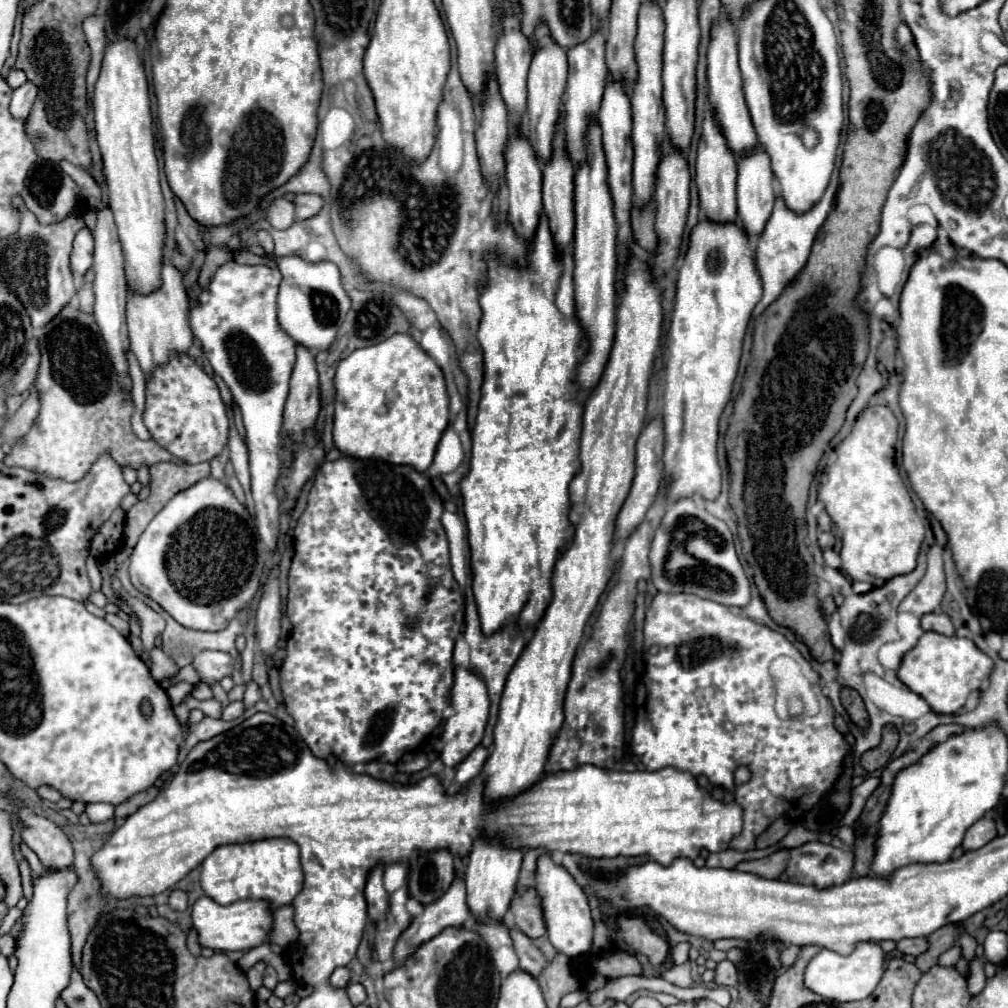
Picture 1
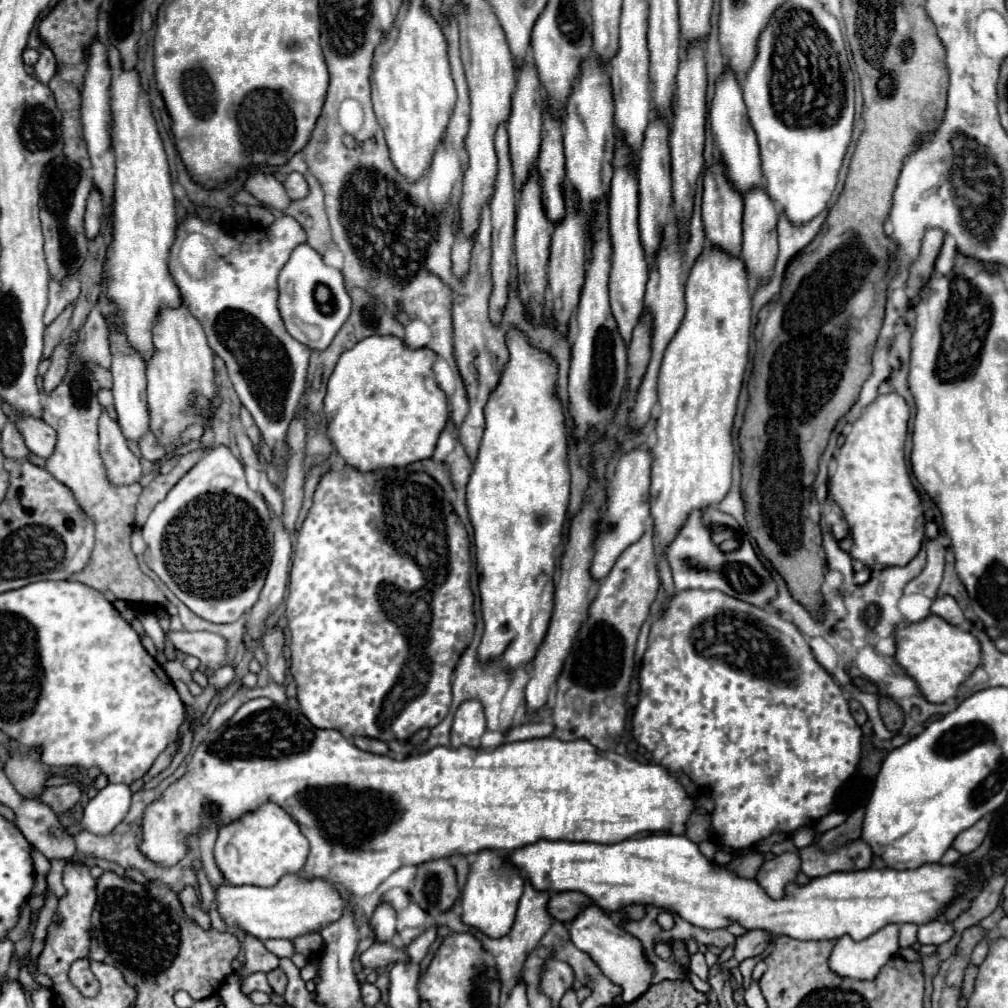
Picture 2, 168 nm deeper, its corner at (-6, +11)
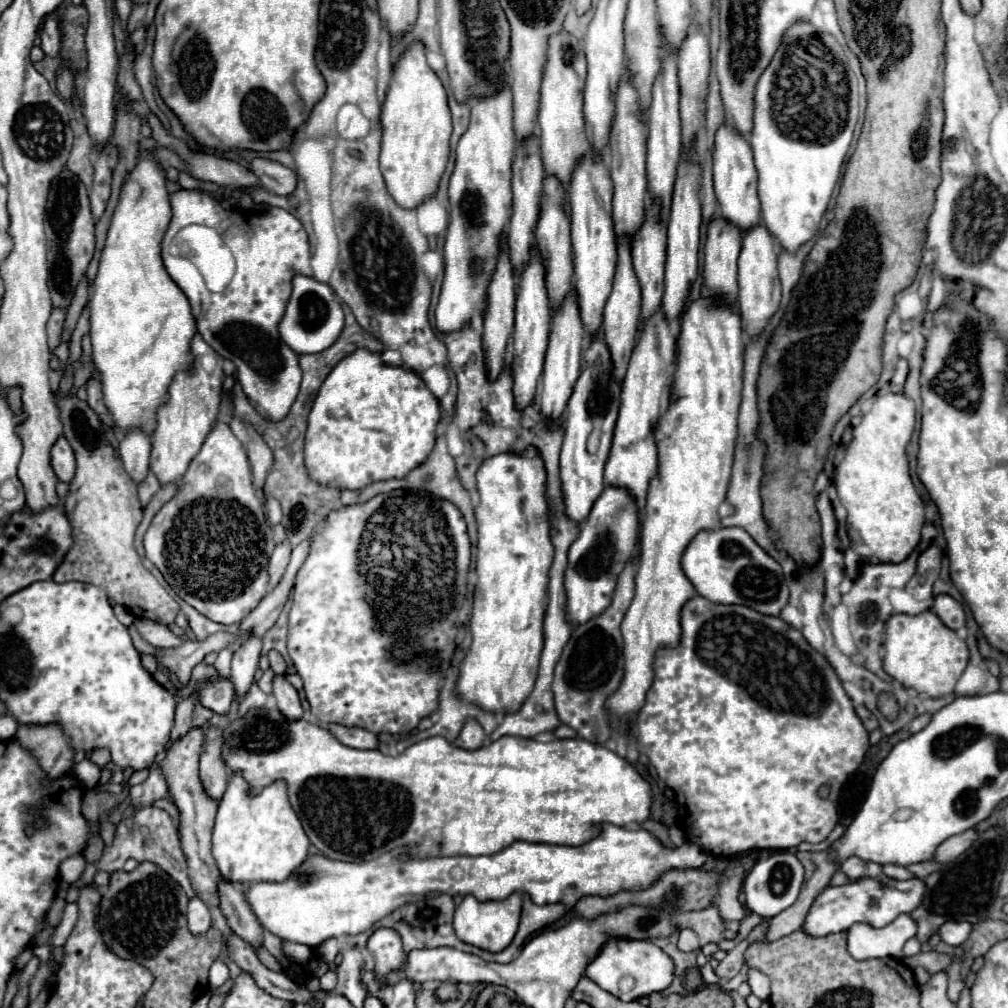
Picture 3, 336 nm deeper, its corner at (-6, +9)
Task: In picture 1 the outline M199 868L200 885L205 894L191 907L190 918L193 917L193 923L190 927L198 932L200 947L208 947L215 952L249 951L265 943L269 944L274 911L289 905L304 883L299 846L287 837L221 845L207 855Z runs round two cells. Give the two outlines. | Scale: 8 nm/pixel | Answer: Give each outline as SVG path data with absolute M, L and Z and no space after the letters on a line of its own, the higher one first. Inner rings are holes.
M287 837L221 845L207 855L199 868L205 895L224 906L242 899L267 900L275 911L289 905L304 883L299 846Z
M203 895L191 907L193 923L190 927L198 932L200 947L208 947L215 952L249 951L265 943L270 943L269 932L273 927L274 910L267 900L242 899L230 905L219 905L211 897Z

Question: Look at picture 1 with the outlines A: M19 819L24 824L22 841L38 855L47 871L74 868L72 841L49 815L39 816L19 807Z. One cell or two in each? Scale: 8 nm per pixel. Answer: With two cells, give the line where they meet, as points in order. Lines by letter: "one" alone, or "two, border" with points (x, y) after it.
A: one

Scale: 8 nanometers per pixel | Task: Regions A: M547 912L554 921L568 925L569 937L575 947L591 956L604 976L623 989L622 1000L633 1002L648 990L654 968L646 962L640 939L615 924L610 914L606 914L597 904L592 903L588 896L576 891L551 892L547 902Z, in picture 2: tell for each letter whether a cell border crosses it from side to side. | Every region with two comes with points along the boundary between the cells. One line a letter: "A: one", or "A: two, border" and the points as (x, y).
A: two, border (591, 903), (587, 904), (568, 924)

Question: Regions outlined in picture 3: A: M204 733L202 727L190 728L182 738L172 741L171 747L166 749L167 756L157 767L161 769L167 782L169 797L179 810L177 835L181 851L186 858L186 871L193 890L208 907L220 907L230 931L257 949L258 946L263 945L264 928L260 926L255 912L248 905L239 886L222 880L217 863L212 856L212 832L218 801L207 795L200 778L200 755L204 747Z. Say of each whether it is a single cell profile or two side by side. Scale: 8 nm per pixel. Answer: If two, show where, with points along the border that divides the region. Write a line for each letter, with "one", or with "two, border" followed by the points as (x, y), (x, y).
A: two, border (221, 880), (219, 879), (216, 882), (216, 895), (219, 898), (220, 906)

